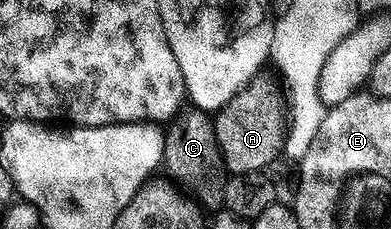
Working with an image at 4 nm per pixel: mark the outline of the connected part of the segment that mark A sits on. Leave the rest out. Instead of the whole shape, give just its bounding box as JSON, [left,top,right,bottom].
[213,78,288,175]

